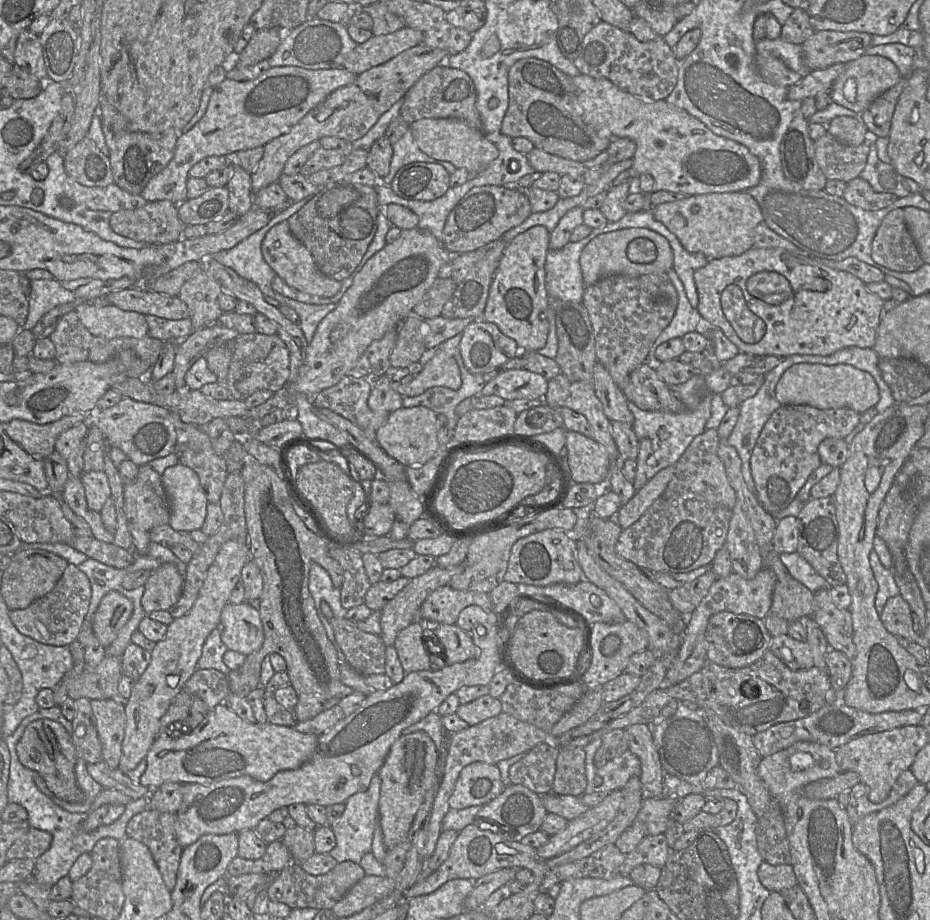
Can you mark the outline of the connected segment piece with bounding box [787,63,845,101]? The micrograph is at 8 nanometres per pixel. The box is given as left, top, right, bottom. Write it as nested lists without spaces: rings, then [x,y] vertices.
[[[837,63],[825,69],[811,71],[798,84],[788,88],[788,99],[803,101],[815,98],[819,92],[831,88],[844,69],[845,63]]]

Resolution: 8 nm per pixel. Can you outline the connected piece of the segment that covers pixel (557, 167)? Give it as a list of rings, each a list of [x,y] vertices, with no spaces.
[[[535,147],[527,154],[527,158],[534,171],[541,173],[556,172],[560,175],[582,177],[587,170],[581,162],[553,155]]]

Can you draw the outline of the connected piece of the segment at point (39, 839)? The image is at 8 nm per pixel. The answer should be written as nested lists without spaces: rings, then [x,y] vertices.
[[[30,827],[8,849],[6,853],[7,861],[26,858],[36,860],[49,849],[52,839],[50,833]]]

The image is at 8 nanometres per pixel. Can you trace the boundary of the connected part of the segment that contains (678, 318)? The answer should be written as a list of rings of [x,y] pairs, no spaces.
[[[674,268],[668,270],[667,272],[673,286],[675,287],[678,294],[678,304],[676,308],[676,312],[670,324],[660,333],[655,342],[653,343],[650,352],[648,354],[646,364],[650,367],[654,367],[653,365],[655,360],[655,352],[657,348],[665,341],[670,340],[672,338],[682,338],[685,334],[693,331],[697,331],[701,334],[707,336],[707,332],[710,327],[704,324],[704,320],[699,314],[696,308],[693,308],[686,296],[686,292],[681,282],[680,278],[676,274]]]

